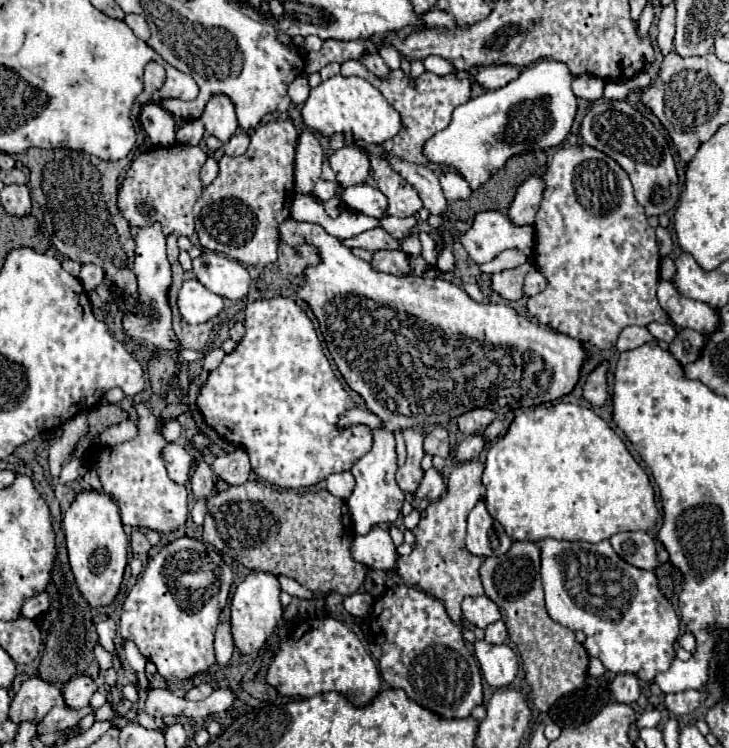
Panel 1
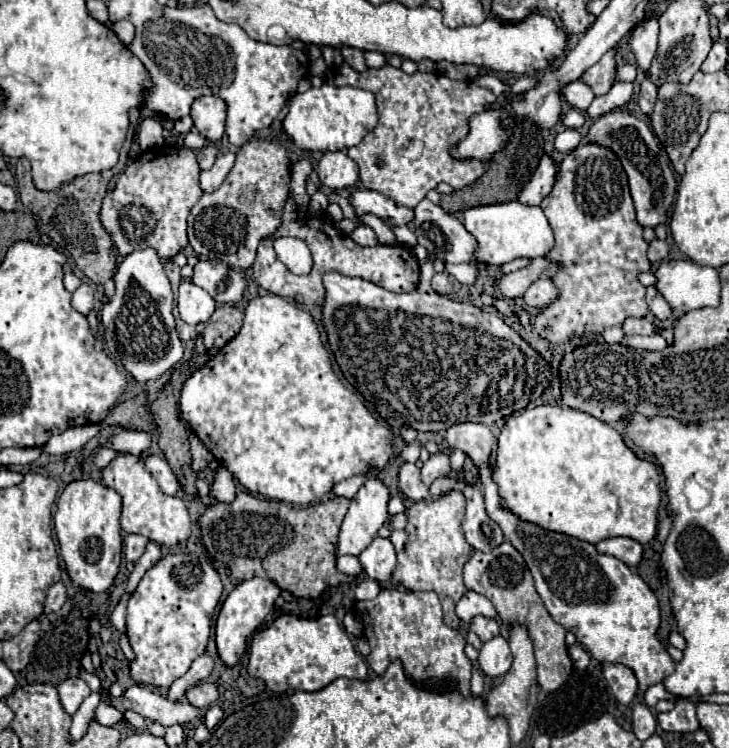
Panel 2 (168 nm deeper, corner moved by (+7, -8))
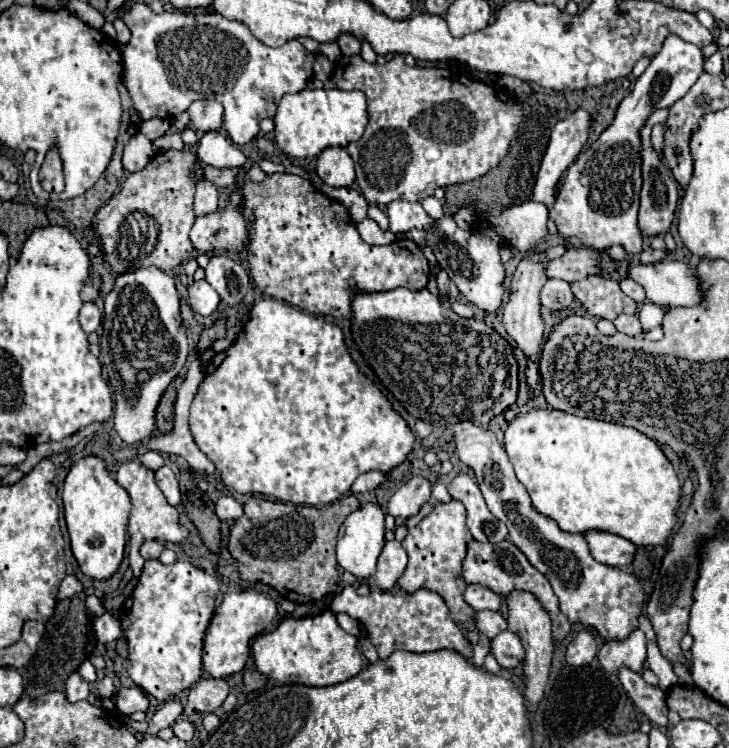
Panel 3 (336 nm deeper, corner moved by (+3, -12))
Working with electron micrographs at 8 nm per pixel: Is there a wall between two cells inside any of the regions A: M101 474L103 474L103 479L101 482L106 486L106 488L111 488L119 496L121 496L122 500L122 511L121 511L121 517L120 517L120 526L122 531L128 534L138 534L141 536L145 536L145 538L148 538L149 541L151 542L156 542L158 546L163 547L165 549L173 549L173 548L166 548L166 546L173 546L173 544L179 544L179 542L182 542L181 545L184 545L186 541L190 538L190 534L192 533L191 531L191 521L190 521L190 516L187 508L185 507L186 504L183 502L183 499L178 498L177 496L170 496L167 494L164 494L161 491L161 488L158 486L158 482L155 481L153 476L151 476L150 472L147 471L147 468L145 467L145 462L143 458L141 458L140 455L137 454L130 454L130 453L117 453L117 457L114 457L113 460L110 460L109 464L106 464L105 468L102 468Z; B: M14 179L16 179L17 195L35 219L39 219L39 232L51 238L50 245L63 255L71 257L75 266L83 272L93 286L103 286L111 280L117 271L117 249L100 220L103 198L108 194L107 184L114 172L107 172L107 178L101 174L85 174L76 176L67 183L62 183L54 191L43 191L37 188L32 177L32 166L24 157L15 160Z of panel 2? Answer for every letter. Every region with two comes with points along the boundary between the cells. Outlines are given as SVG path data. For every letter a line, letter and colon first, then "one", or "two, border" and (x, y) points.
A: one
B: one

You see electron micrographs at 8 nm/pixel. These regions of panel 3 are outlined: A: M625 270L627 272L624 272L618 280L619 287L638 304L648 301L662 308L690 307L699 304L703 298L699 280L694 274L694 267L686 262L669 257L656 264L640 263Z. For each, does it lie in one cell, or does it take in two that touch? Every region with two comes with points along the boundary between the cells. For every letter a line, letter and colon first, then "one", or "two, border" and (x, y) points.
A: two, border (623, 275), (640, 285), (645, 293), (646, 300)

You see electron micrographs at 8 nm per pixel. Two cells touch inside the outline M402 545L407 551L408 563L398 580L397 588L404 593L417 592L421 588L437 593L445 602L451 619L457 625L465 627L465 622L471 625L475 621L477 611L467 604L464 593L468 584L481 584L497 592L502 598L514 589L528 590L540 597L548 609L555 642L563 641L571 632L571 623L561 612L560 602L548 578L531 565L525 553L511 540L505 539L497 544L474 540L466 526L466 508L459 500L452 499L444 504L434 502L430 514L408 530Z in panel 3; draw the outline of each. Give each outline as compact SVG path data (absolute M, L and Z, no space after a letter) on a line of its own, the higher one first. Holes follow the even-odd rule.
M455 499L444 504L434 502L430 514L410 528L402 541L403 549L408 554L408 563L397 585L404 593L417 592L421 588L437 593L445 602L451 619L463 627L466 626L465 622L473 624L477 617L477 611L464 599L468 584L462 575L462 564L467 552L468 535L466 508L463 503Z
M468 535L467 552L463 559L462 575L466 584L481 584L486 586L503 598L506 593L514 589L526 589L529 592L540 597L545 608L548 609L552 620L552 634L554 641L563 641L569 632L571 632L571 623L567 616L560 610L560 602L557 599L556 592L546 576L543 576L531 562L527 560L524 552L517 548L509 539L491 544L489 542L479 542Z

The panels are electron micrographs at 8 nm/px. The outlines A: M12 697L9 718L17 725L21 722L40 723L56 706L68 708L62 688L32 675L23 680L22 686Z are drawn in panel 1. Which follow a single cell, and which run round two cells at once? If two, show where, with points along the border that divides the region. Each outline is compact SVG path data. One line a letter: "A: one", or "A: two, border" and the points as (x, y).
A: one

